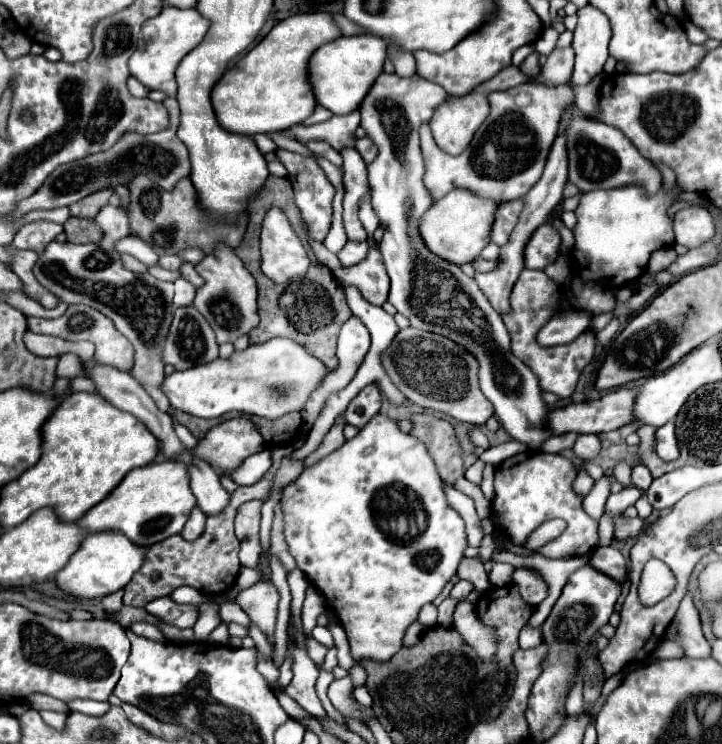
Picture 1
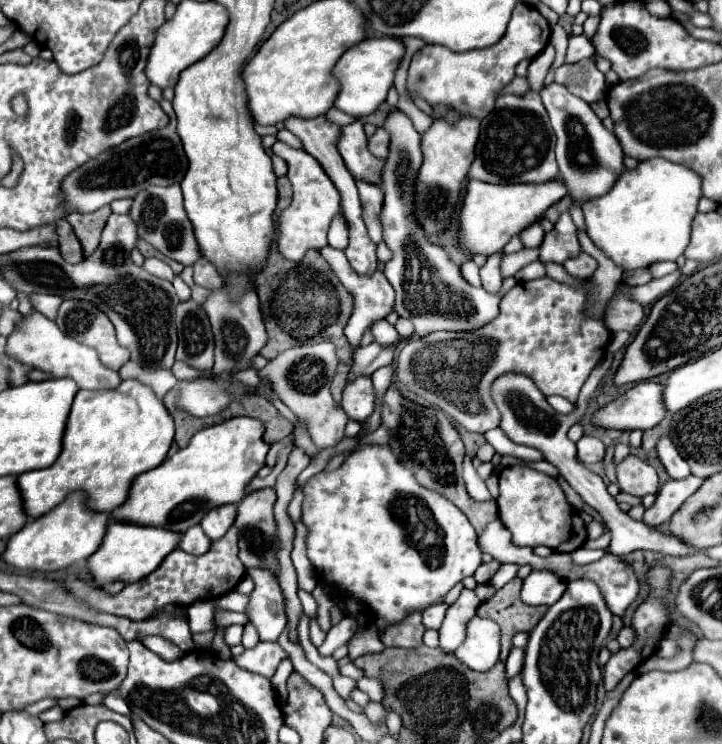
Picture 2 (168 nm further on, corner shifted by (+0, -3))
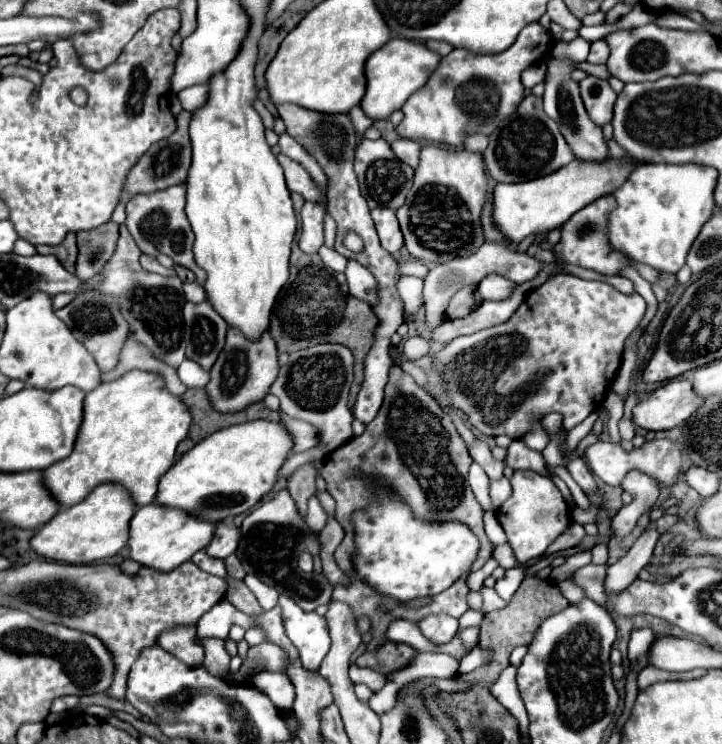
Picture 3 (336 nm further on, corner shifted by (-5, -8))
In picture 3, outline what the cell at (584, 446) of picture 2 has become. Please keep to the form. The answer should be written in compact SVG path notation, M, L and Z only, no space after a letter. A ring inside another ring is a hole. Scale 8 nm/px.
M653 439L645 441L641 447L633 447L631 451L625 451L621 445L611 443L611 441L597 441L585 451L585 459L589 461L591 471L601 477L607 485L621 485L623 477L629 471L641 471L647 477L655 479L661 487L673 487L683 471L683 461L681 461L681 447L673 439Z

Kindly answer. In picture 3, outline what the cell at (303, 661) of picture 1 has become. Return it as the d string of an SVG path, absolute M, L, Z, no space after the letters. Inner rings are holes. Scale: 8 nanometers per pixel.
M307 463L303 467L299 467L291 477L289 477L289 493L291 497L297 501L299 511L305 515L307 513L307 501L309 497L315 495L317 487L315 487L315 479L317 479L317 469L313 463Z

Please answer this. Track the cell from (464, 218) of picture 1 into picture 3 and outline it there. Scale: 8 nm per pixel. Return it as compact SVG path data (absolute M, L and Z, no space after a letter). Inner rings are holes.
M605 157L605 161L571 161L551 175L523 181L523 183L499 183L495 187L493 201L493 221L513 243L521 243L531 233L545 233L561 227L573 213L593 203L599 197L605 197L617 191L631 171L639 165L637 159L615 159Z

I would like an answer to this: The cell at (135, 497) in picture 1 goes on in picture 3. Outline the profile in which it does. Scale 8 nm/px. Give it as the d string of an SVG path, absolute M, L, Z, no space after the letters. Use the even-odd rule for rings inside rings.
M247 421L241 425L231 425L209 435L195 449L185 453L163 477L159 483L157 503L173 505L185 509L187 513L197 513L209 517L211 521L231 521L235 515L249 511L255 503L259 503L277 483L279 469L285 463L289 451L293 449L293 439L287 433L281 421Z

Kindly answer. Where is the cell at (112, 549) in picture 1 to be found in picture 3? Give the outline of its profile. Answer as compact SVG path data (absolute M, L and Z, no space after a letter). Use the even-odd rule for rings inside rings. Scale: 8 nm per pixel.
M159 503L143 505L131 519L129 549L125 551L125 557L131 557L141 565L157 571L175 569L177 565L189 561L197 551L205 549L211 543L217 531L217 525L219 523L213 523L197 515L189 515L175 507L163 507Z

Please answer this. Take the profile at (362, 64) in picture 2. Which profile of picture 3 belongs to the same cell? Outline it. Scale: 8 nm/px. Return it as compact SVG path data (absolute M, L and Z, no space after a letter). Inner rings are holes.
M397 37L391 39L381 49L377 49L365 65L365 75L369 85L361 101L361 107L373 119L387 119L393 111L401 109L415 91L425 87L433 71L439 67L439 61L441 61L441 55L431 51L423 41L409 41L409 39L397 39Z

